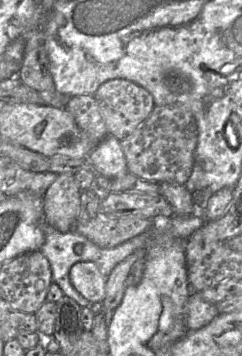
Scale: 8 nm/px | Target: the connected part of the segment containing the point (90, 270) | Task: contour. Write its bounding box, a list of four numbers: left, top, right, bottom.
[69,261,107,303]

